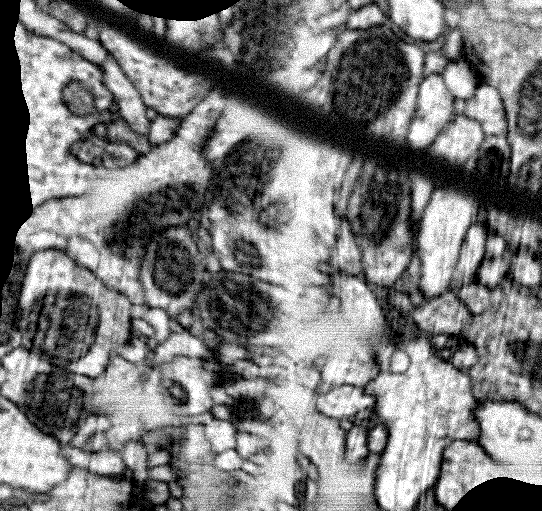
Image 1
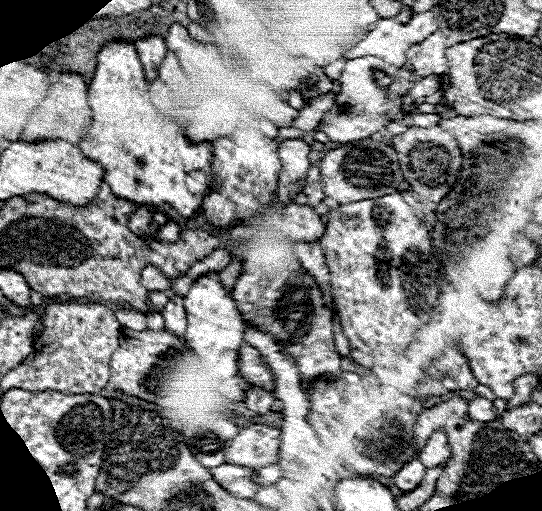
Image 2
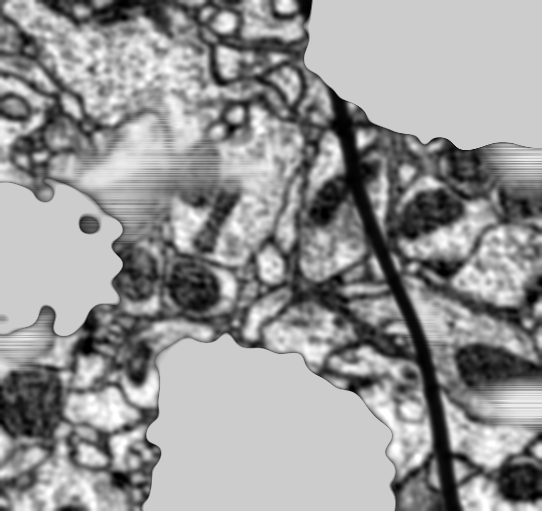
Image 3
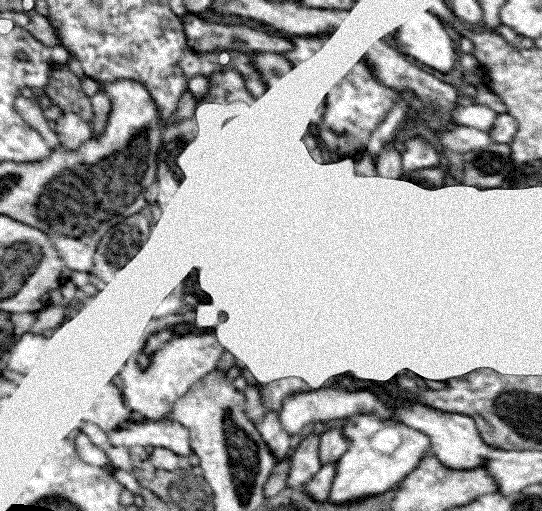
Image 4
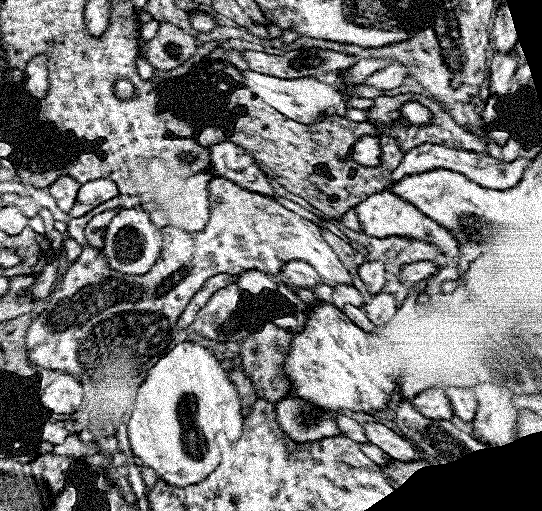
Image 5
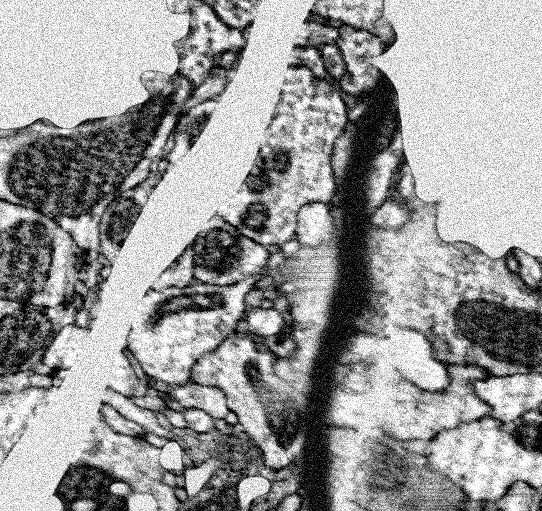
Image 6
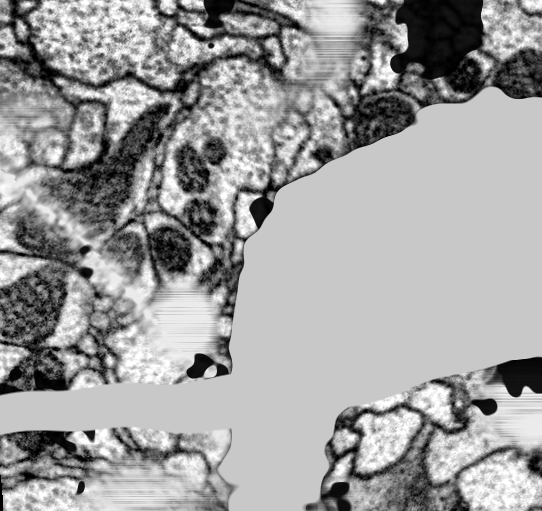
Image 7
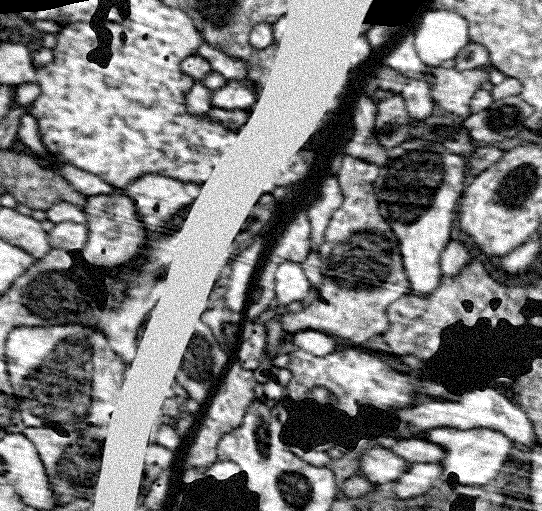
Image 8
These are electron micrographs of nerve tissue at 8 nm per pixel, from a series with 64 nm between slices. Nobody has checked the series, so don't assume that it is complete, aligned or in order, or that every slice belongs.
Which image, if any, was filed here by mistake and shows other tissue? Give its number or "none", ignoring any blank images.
5

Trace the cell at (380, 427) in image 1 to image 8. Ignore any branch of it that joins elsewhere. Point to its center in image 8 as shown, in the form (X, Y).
(415, 451)

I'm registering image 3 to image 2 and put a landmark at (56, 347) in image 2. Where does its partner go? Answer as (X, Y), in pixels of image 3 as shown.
(529, 279)

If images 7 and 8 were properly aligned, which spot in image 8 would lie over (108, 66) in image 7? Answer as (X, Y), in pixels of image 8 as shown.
(129, 163)

